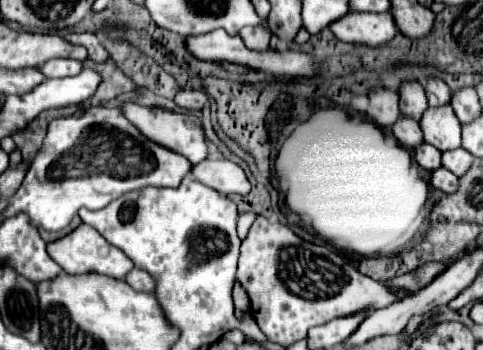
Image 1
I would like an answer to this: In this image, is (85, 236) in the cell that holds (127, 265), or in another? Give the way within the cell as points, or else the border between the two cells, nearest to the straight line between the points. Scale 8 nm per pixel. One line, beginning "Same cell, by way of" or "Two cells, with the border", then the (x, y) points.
Same cell, by way of (101, 260)

